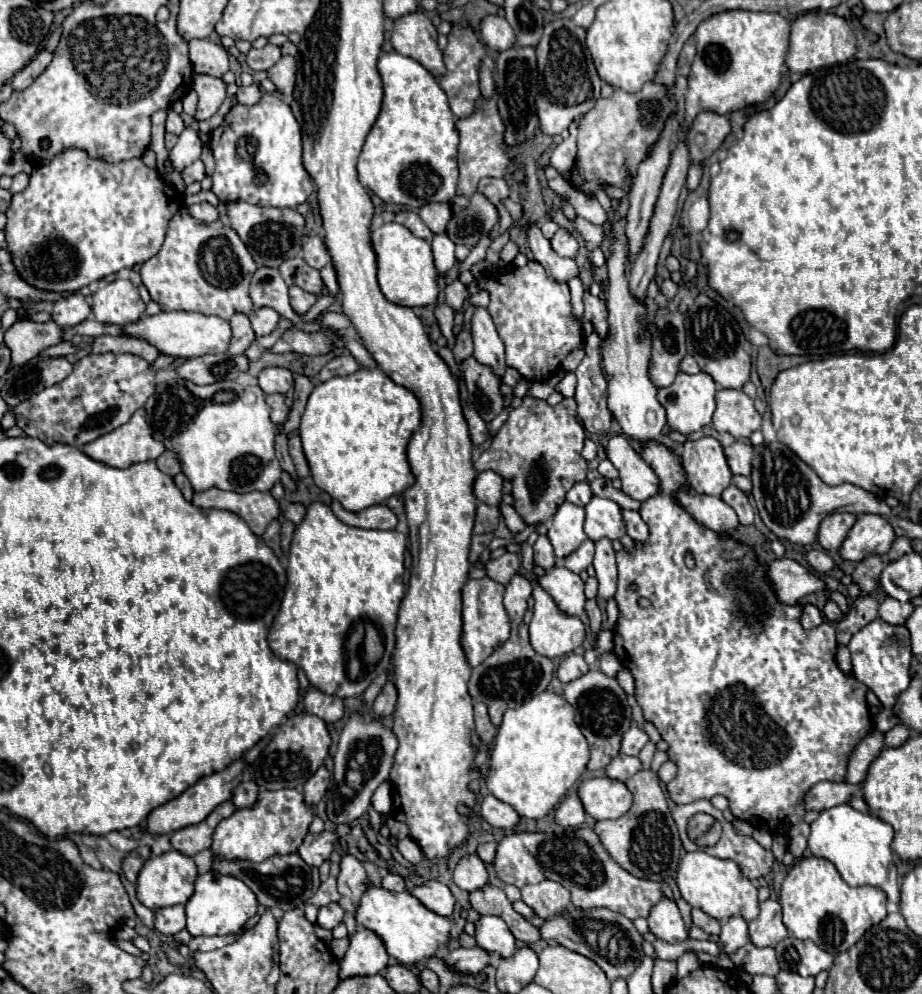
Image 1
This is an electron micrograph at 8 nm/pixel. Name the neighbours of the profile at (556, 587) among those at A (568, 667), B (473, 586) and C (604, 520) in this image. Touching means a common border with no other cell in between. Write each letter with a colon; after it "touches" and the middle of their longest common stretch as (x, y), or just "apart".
A: apart
B: apart
C: apart

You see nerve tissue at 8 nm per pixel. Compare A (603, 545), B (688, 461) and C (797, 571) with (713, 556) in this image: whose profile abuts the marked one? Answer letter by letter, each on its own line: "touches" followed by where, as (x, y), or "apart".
A: touches (617, 574)
B: touches (681, 470)
C: touches (774, 591)

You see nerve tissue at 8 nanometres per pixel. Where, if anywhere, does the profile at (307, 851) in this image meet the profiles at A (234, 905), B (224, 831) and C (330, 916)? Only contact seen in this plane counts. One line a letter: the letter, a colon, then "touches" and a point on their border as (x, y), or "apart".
A: apart
B: touches (302, 841)
C: apart

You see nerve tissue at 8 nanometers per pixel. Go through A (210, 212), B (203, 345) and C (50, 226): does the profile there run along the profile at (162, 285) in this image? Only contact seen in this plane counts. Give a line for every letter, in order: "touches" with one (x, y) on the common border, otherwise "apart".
A: touches (199, 219)
B: touches (196, 312)
C: touches (164, 237)

